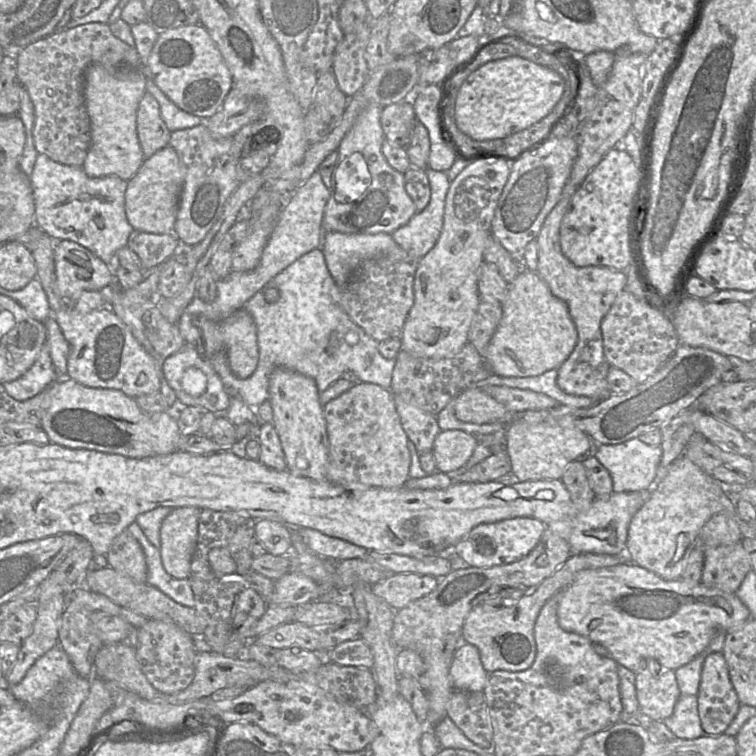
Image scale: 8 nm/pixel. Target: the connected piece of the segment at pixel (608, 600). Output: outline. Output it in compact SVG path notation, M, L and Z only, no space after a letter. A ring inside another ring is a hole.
M622 563L613 567L600 569L586 569L578 573L574 581L558 594L557 619L559 626L567 631L586 637L592 643L603 645L610 653L610 657L616 661L618 665L622 665L632 672L640 673L643 670L657 671L656 665L664 670L676 670L701 654L710 644L712 639L720 632L728 632L736 629L751 619L748 608L741 602L735 593L727 593L717 588L707 587L700 584L688 584L682 578L676 580L665 580L655 573L640 567L634 563Z

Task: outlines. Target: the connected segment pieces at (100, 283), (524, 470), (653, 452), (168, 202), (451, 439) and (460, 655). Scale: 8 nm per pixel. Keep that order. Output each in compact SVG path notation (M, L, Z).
M67 240L54 245L56 284L63 301L84 290L105 292L116 283L115 273L87 248Z
M519 415L506 426L506 440L507 455L511 462L511 473L518 478L519 482L560 480L565 469L573 461L579 460L587 455L593 442L585 432L579 429L528 423L523 419L523 415Z
M632 438L620 444L598 445L595 455L609 471L614 493L649 491L658 481L658 466L661 456L661 446L645 444L639 438Z
M166 146L145 158L136 174L127 181L125 213L134 230L153 234L174 234L174 226L186 167L176 151Z
M462 430L441 431L435 438L432 453L437 470L452 473L465 466L479 444L477 436Z
M461 642L452 659L449 679L453 690L483 691L488 672L481 664L478 649L466 642Z

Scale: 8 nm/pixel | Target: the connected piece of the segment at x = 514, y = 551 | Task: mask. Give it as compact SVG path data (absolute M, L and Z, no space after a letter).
M516 517L475 526L450 552L461 557L471 567L492 567L513 563L525 557L539 542L545 529L541 521Z

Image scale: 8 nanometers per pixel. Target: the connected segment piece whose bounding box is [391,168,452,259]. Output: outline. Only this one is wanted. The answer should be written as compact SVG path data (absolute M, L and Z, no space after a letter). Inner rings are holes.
M429 168L425 172L431 188L428 206L391 234L400 248L418 259L423 258L436 245L441 235L446 197L452 182L446 172Z

